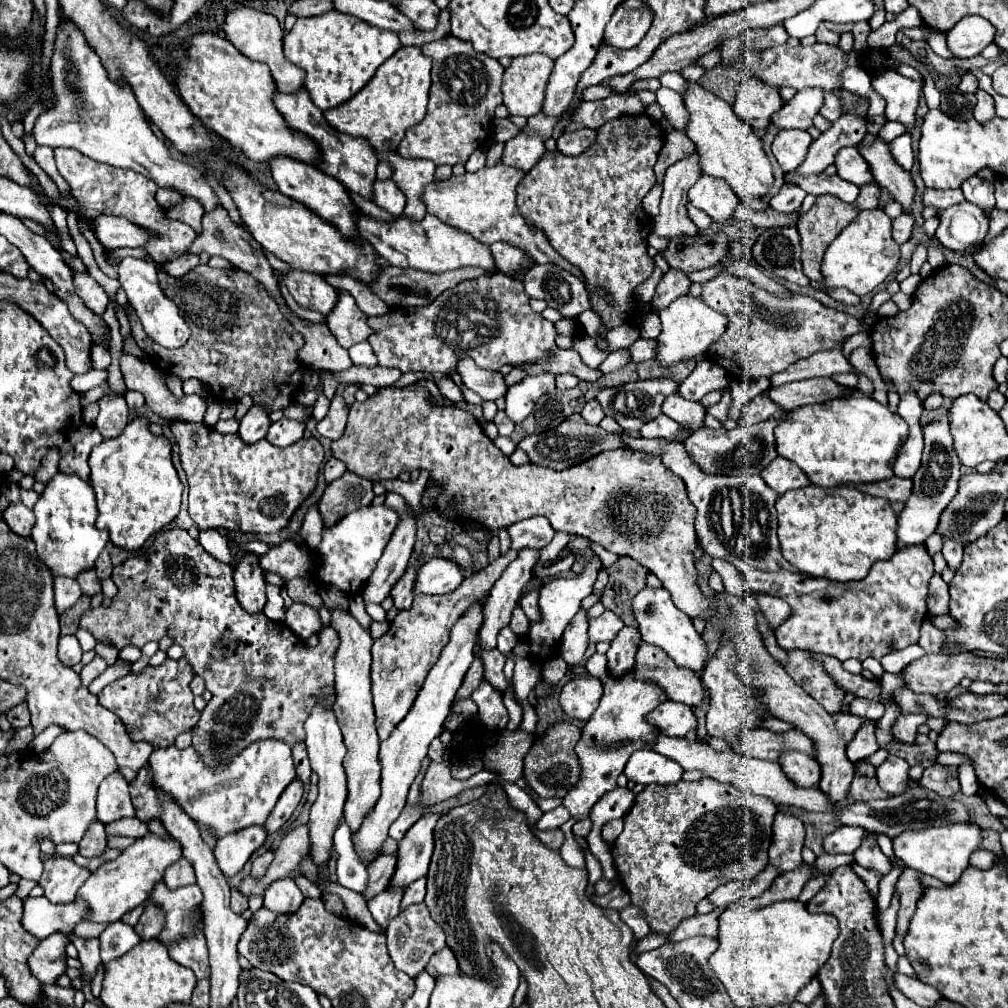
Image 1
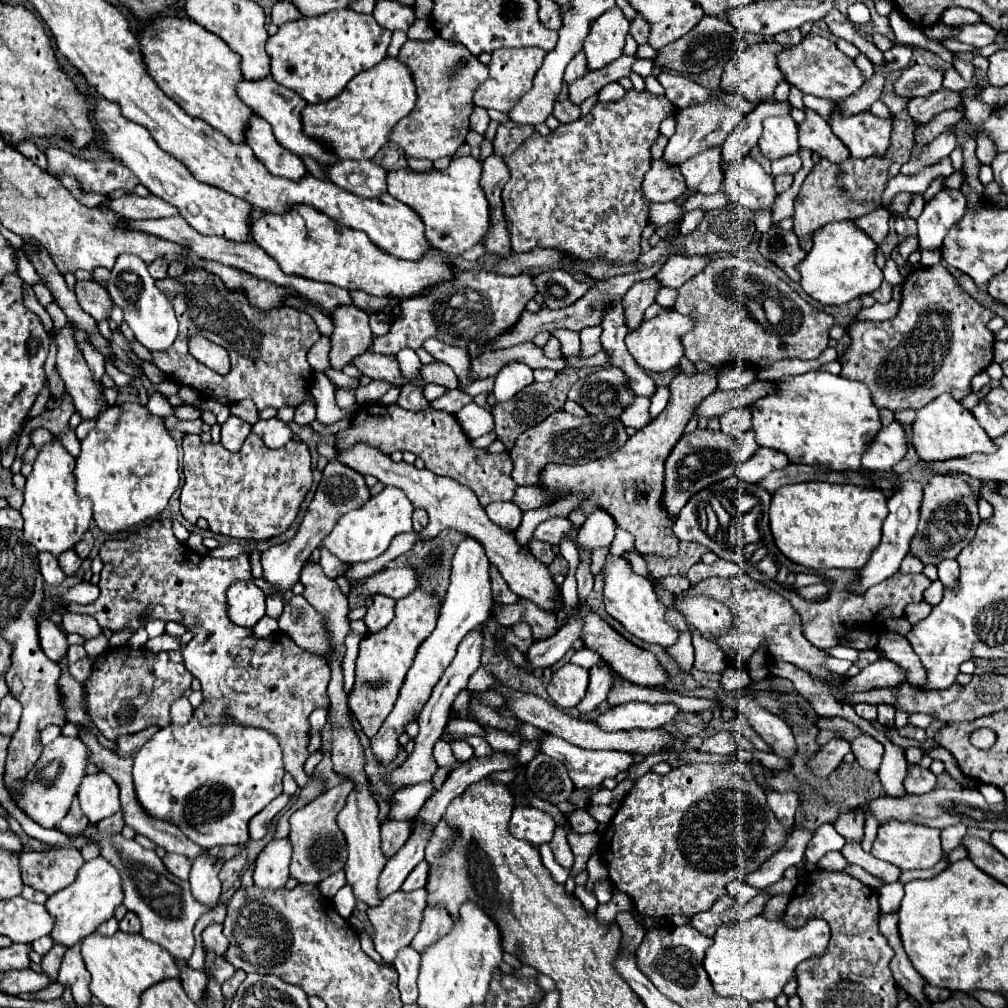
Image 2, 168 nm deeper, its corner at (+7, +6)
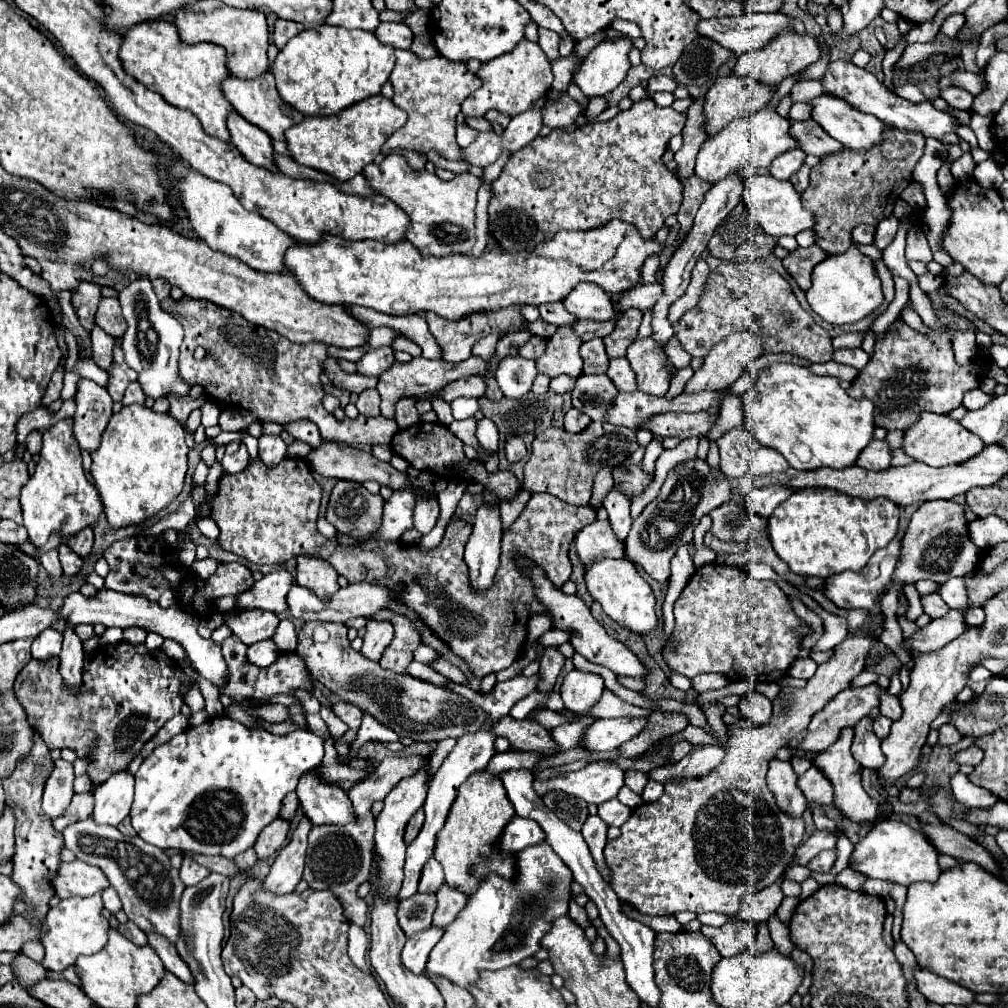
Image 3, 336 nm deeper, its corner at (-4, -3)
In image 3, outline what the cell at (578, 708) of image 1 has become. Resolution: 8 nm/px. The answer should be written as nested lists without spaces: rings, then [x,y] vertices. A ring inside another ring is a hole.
[[[571,671],[565,675],[561,685],[561,697],[565,703],[565,709],[573,713],[583,713],[591,709],[603,693],[605,685],[601,675],[585,673],[585,671]]]

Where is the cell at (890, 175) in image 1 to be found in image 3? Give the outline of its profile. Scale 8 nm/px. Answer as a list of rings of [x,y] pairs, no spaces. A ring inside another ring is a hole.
[[[821,95],[813,99],[811,105],[813,119],[827,133],[831,133],[833,139],[853,151],[867,151],[875,145],[881,145],[885,131],[893,129],[877,117],[857,111],[849,103],[831,95]]]

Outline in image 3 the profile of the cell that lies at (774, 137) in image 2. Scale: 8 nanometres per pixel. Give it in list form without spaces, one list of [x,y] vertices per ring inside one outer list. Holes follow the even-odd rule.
[[[761,109],[757,113],[749,113],[745,117],[735,119],[731,125],[727,125],[721,133],[715,137],[709,137],[697,155],[697,165],[695,165],[695,175],[707,183],[717,183],[741,165],[753,165],[753,167],[769,167],[775,157],[781,153],[787,153],[791,149],[797,149],[799,143],[795,137],[789,133],[791,123],[789,119],[781,117],[777,111],[767,111]]]

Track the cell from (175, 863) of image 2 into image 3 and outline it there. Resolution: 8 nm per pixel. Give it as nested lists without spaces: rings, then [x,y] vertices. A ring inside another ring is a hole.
[[[183,857],[183,865],[181,865],[179,873],[181,873],[181,881],[185,885],[195,885],[195,883],[199,883],[201,879],[205,879],[209,875],[209,869],[195,863],[191,857]]]

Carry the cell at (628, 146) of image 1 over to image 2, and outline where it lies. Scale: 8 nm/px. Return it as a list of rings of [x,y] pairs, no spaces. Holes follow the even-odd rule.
[[[628,90],[624,98],[616,102],[598,102],[586,116],[572,124],[560,124],[556,130],[552,130],[548,136],[542,136],[534,132],[530,138],[526,138],[518,150],[510,156],[504,158],[508,170],[510,170],[510,180],[502,188],[502,204],[504,204],[504,218],[506,218],[506,228],[510,236],[510,248],[512,252],[530,252],[534,248],[560,248],[562,252],[572,252],[572,256],[604,256],[606,260],[620,260],[620,264],[630,264],[640,256],[640,238],[642,230],[648,224],[648,210],[650,210],[650,200],[644,198],[642,192],[642,180],[644,174],[650,170],[650,146],[654,140],[660,136],[660,122],[674,114],[674,104],[666,96],[656,96],[650,92],[636,92]]]

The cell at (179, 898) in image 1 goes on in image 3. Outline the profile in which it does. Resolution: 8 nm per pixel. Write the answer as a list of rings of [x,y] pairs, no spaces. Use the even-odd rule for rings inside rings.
[[[93,817],[69,825],[63,837],[65,847],[71,849],[77,859],[103,869],[111,887],[123,901],[123,911],[135,925],[145,933],[163,933],[171,943],[179,941],[179,897],[185,885],[163,849],[145,843],[141,837],[127,837],[117,827],[97,825]]]

